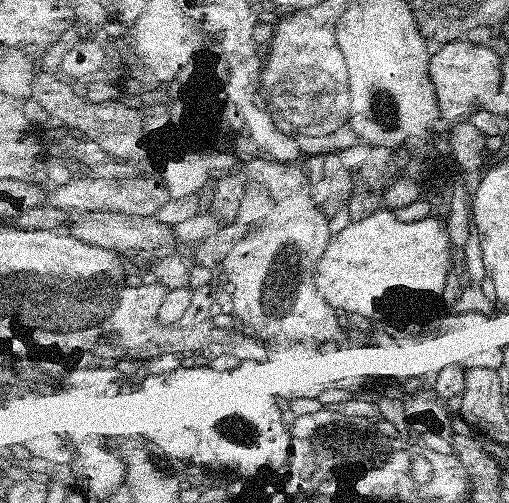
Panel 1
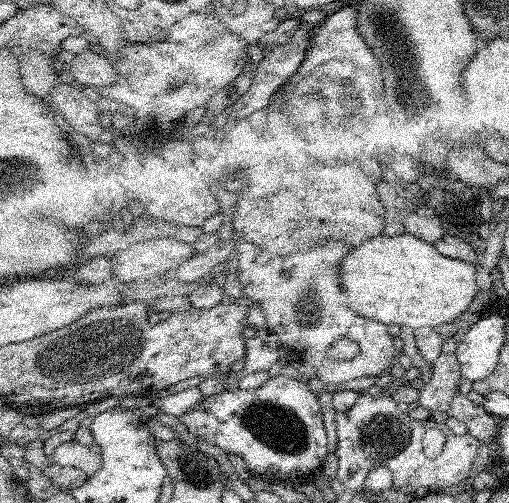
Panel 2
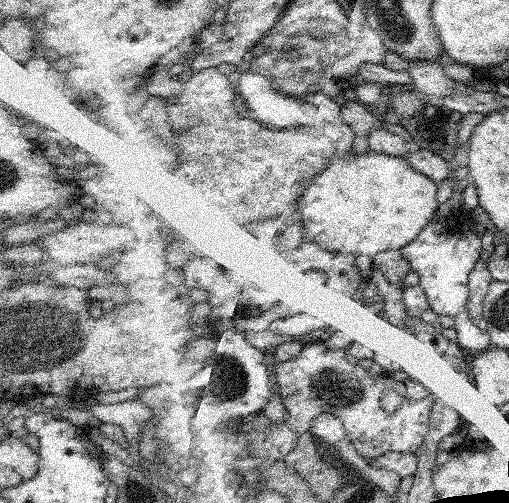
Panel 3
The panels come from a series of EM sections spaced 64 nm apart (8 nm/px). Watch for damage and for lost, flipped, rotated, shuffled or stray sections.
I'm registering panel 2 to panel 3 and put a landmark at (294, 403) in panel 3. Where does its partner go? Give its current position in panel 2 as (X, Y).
(351, 456)

